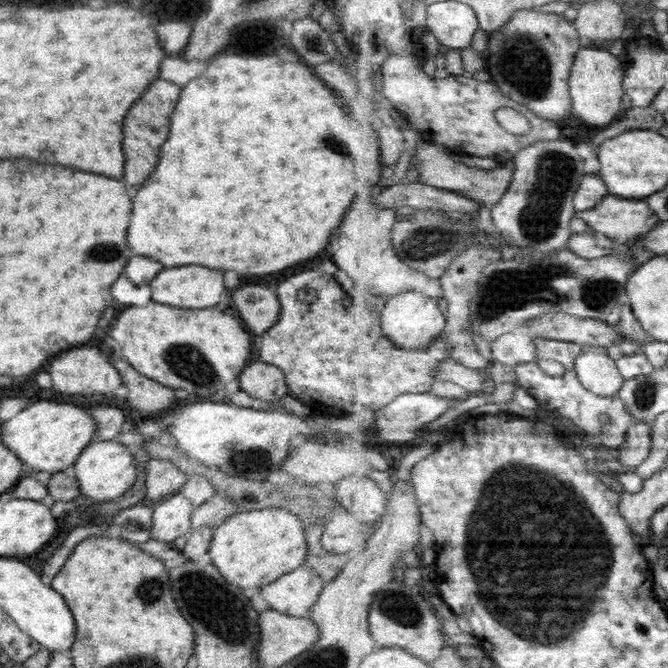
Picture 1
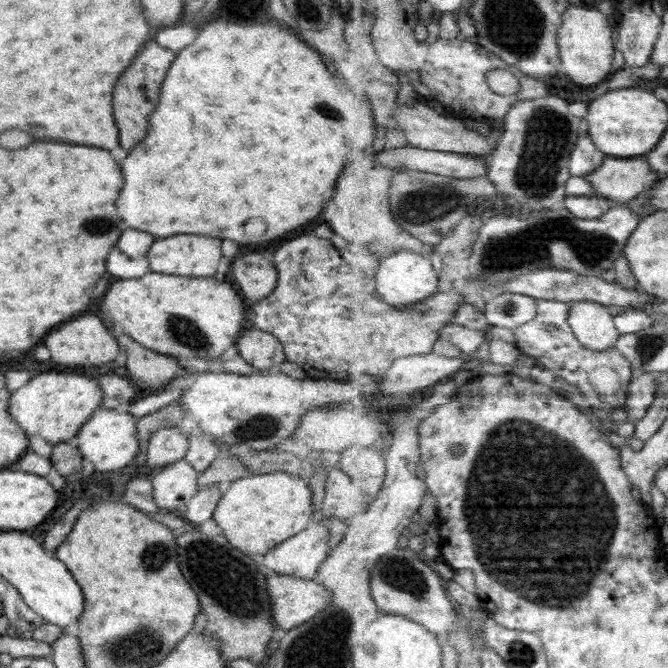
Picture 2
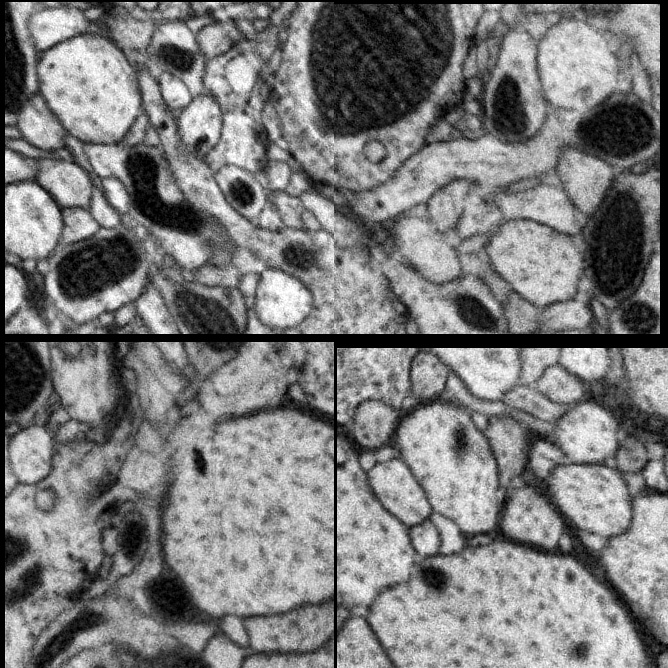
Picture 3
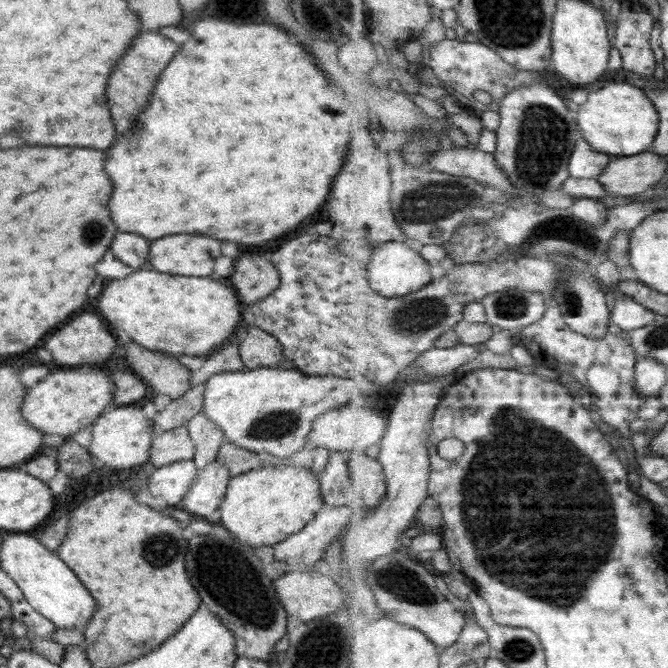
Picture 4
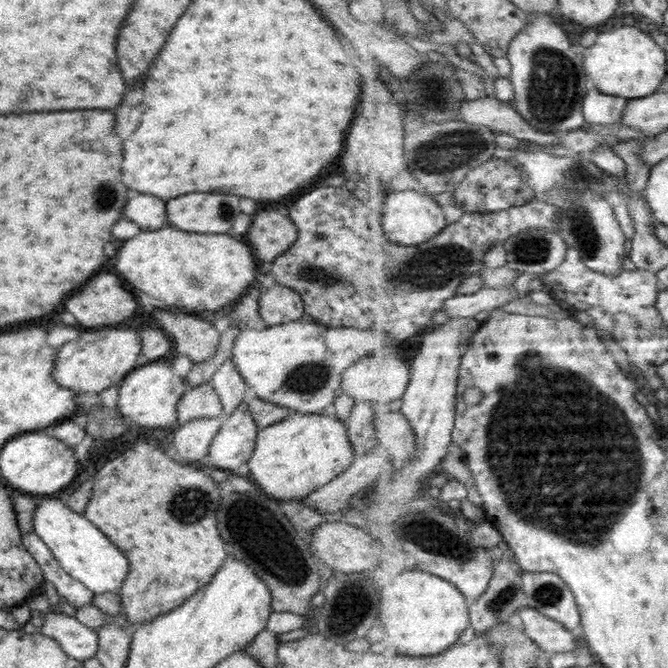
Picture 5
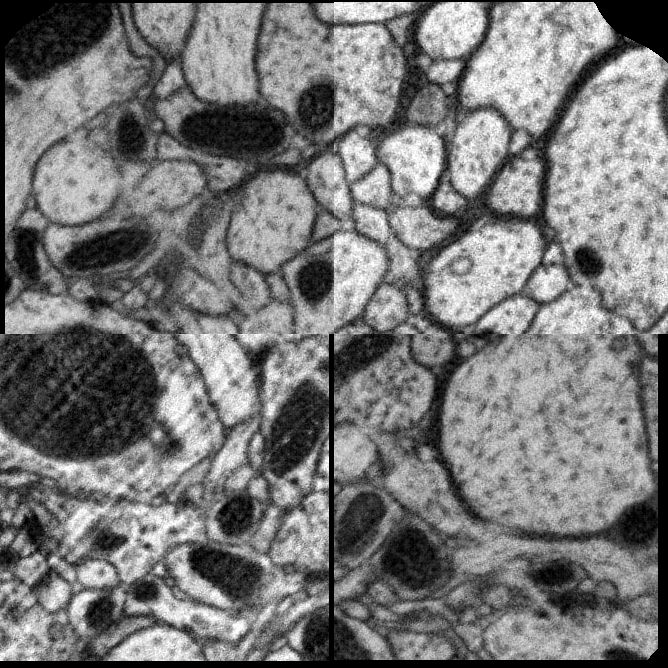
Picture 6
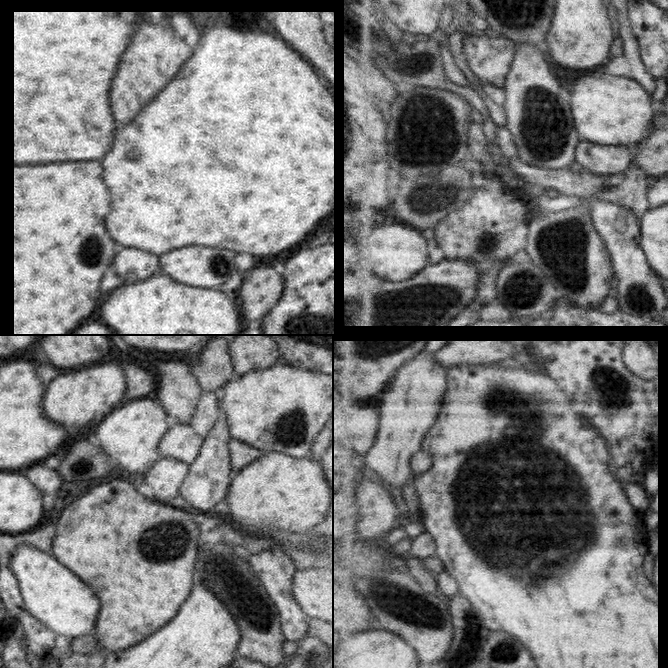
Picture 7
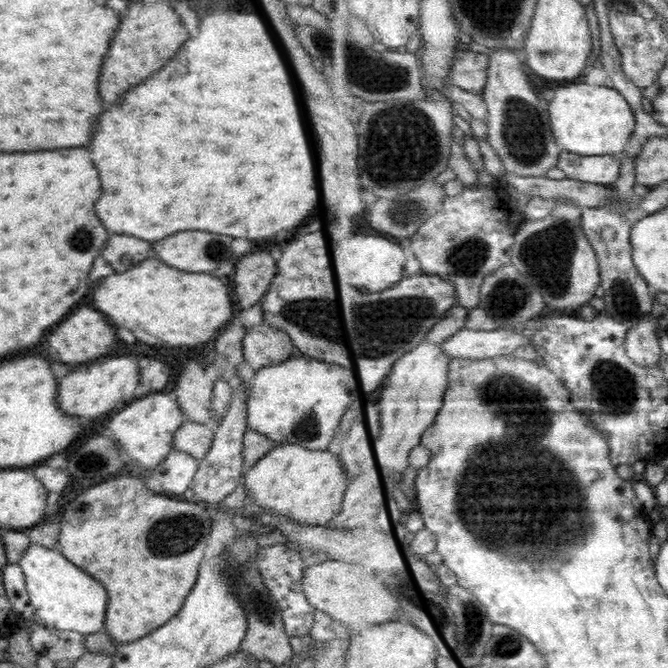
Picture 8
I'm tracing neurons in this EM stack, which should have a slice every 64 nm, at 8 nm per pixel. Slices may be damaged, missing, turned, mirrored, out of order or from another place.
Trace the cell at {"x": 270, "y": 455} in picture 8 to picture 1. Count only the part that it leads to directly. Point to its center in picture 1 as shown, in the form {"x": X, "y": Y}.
{"x": 253, "y": 549}

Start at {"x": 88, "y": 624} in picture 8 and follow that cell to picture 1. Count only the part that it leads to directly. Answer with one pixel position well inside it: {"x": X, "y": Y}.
{"x": 40, "y": 611}

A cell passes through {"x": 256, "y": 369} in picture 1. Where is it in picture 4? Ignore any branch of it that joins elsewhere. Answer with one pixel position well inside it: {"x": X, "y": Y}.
{"x": 258, "y": 349}

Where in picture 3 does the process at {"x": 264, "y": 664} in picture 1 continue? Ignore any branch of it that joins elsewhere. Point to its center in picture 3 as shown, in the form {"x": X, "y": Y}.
{"x": 586, "y": 179}

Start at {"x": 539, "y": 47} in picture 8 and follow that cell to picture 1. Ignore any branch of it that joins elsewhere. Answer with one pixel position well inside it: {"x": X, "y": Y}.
{"x": 597, "y": 87}

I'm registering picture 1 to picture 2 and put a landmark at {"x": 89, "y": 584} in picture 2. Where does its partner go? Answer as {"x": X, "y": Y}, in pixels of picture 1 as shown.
{"x": 85, "y": 613}

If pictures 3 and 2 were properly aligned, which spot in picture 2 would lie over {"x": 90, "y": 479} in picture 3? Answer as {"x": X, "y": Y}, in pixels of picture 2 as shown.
{"x": 383, "y": 15}

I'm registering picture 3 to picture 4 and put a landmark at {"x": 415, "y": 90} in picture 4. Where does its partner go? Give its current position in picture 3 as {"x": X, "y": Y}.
{"x": 129, "y": 407}

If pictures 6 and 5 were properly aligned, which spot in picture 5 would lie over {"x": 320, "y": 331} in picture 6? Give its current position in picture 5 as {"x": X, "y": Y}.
{"x": 344, "y": 338}

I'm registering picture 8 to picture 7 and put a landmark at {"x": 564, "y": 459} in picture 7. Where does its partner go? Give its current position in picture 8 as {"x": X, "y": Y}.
{"x": 565, "y": 455}

